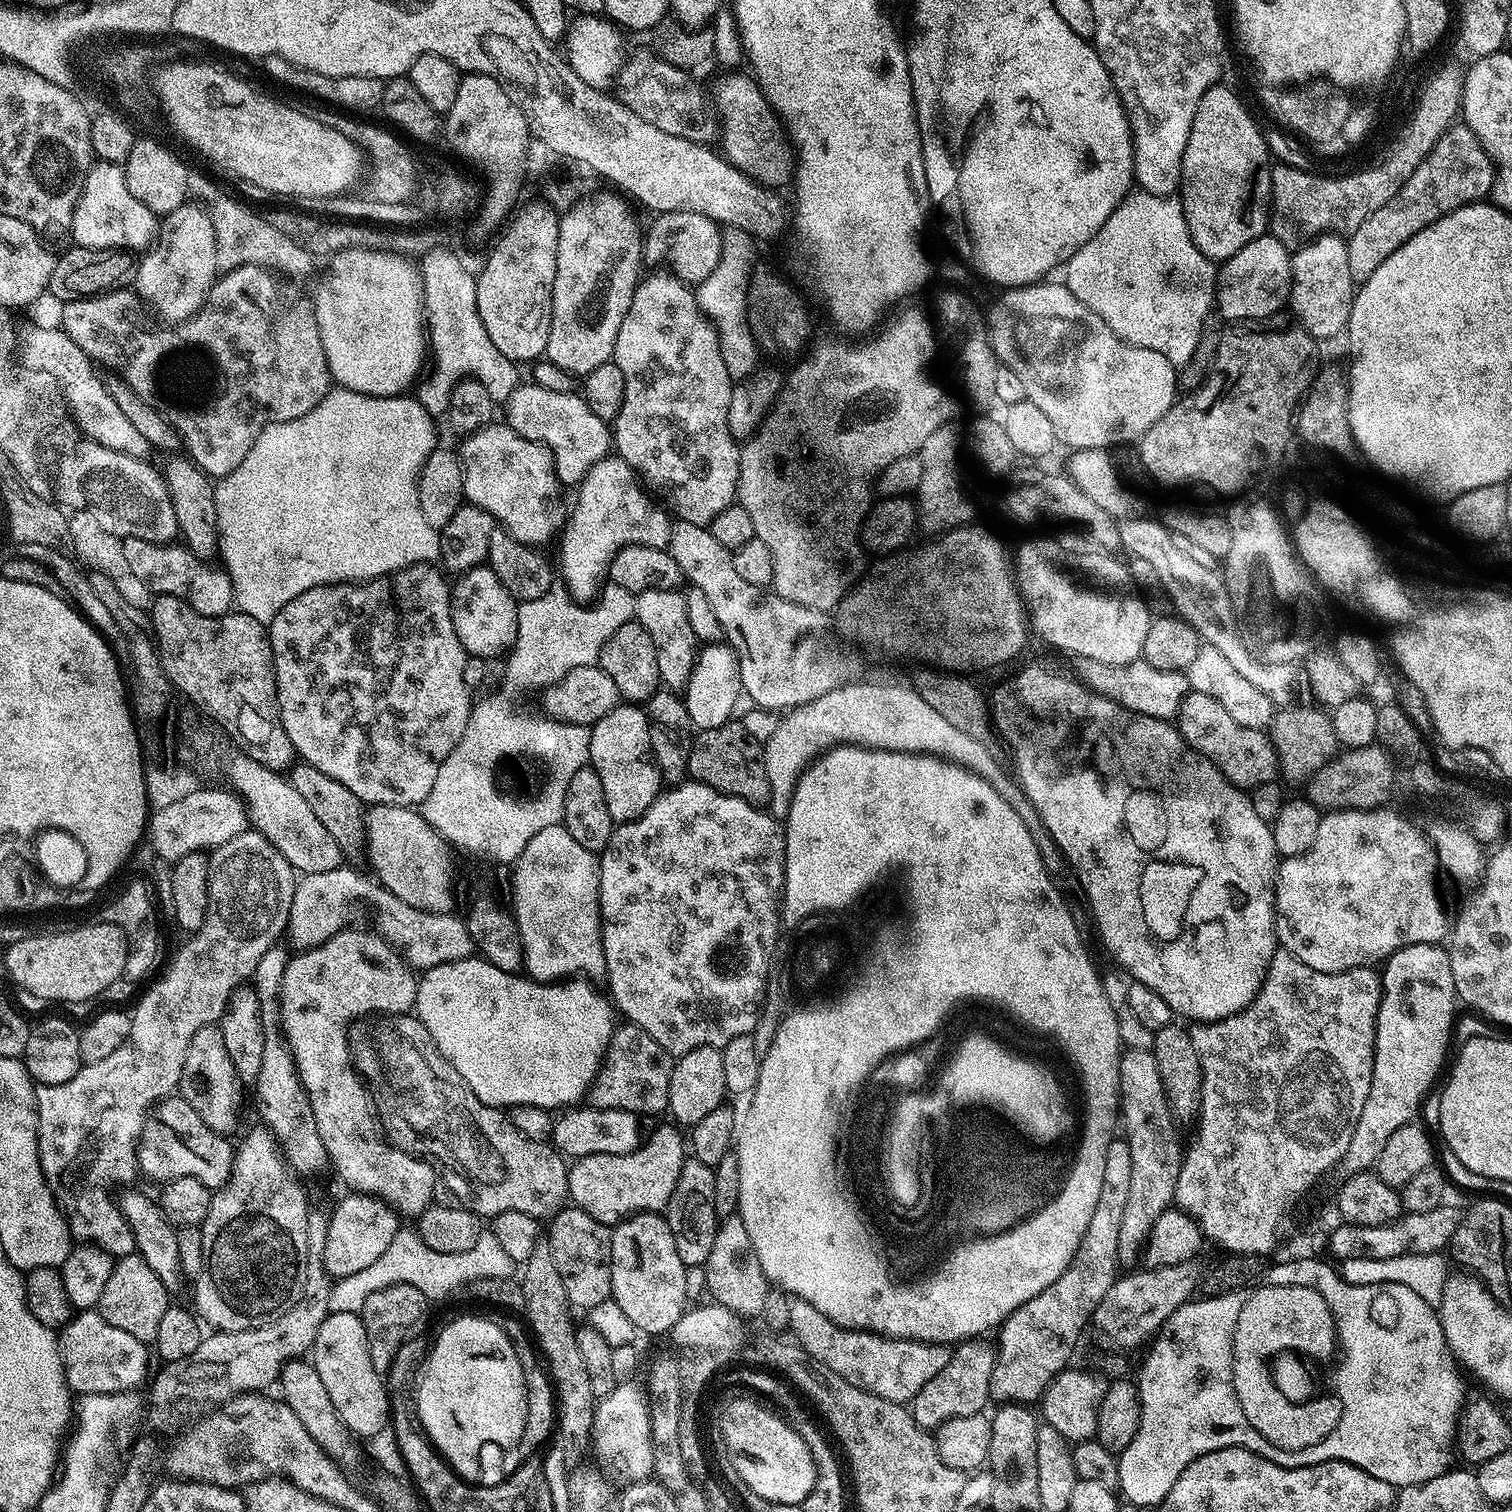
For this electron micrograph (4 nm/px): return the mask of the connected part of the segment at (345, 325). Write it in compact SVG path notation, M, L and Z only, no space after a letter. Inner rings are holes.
M346 249L333 255L330 263L328 273L314 291L314 303L322 346L335 383L367 396L407 393L417 383L426 364L426 321L417 269L401 256L368 249Z

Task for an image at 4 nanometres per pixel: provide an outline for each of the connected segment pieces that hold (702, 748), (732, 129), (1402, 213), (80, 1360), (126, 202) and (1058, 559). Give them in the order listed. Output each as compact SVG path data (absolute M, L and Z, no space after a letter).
M729 722L695 733L689 754L687 775L727 796L742 798L748 804L764 806L772 799L770 778L766 778L764 745L744 724Z
M726 74L720 85L716 88L716 96L714 92L714 103L717 113L722 119L722 147L723 155L729 164L740 172L744 172L751 180L758 181L765 188L773 190L783 189L783 184L791 185L793 183L796 170L798 167L798 156L794 151L794 144L790 139L785 125L777 115L772 104L766 97L760 85L756 83L751 75L748 76L732 76L736 74Z
M1463 122L1453 124L1446 130L1446 134L1442 134L1442 138L1436 143L1434 150L1430 150L1430 154L1424 159L1422 166L1418 166L1418 170L1414 170L1414 174L1410 174L1410 178L1406 178L1402 190L1398 190L1398 194L1394 194L1394 198L1390 198L1390 202L1386 202L1386 206L1382 206L1382 210L1374 210L1374 214L1370 214L1370 218L1366 218L1366 222L1362 222L1362 226L1358 226L1358 230L1354 230L1347 237L1350 274L1353 281L1363 282L1366 278L1370 278L1370 274L1374 274L1374 270L1378 270L1378 266L1382 266L1382 262L1386 262L1386 258L1390 258L1390 254L1394 254L1394 250L1398 250L1398 246L1410 242L1410 238L1414 238L1414 234L1418 234L1418 230L1438 222L1438 218L1442 218L1462 206L1475 204L1485 199L1491 193L1494 180L1495 164L1478 140L1477 135L1474 134L1474 130L1470 130Z
M77 1311L59 1329L58 1345L60 1361L64 1367L64 1382L73 1393L80 1396L131 1392L139 1389L138 1386L144 1379L144 1383L149 1379L149 1345L126 1334L126 1330L118 1330L118 1326L110 1326L110 1322L106 1322L106 1318L102 1318L99 1311Z
M96 160L84 173L84 184L72 215L71 239L81 248L126 248L144 250L156 239L158 217L126 186L123 167L105 160Z
M1028 540L1020 548L1020 554L1015 555L1014 574L1017 583L1020 585L1020 593L1023 596L1026 607L1030 613L1030 628L1036 632L1052 648L1057 648L1060 652L1069 652L1073 658L1094 658L1094 662L1106 662L1114 666L1129 664L1142 657L1142 646L1146 642L1146 634L1150 631L1154 616L1148 613L1148 608L1144 605L1141 593L1132 582L1132 576L1128 573L1128 565L1122 559L1115 560L1115 555L1109 554L1104 550L1092 550L1096 552L1067 552L1060 544L1055 544L1052 540Z

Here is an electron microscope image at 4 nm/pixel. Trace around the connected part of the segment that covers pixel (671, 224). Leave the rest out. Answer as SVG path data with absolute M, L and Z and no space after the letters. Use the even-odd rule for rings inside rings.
M661 212L653 220L656 221L649 228L648 234L646 230L643 259L647 263L649 260L652 266L659 265L656 264L659 260L668 259L673 275L689 286L701 284L703 280L710 278L714 266L718 266L718 260L722 258L724 232L721 225L693 212Z

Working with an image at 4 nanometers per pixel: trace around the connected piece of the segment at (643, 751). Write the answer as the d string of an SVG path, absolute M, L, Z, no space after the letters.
M621 702L606 718L591 725L590 731L588 759L602 781L610 818L616 824L637 820L650 810L650 802L662 791L662 779L652 756L648 713L635 703Z

